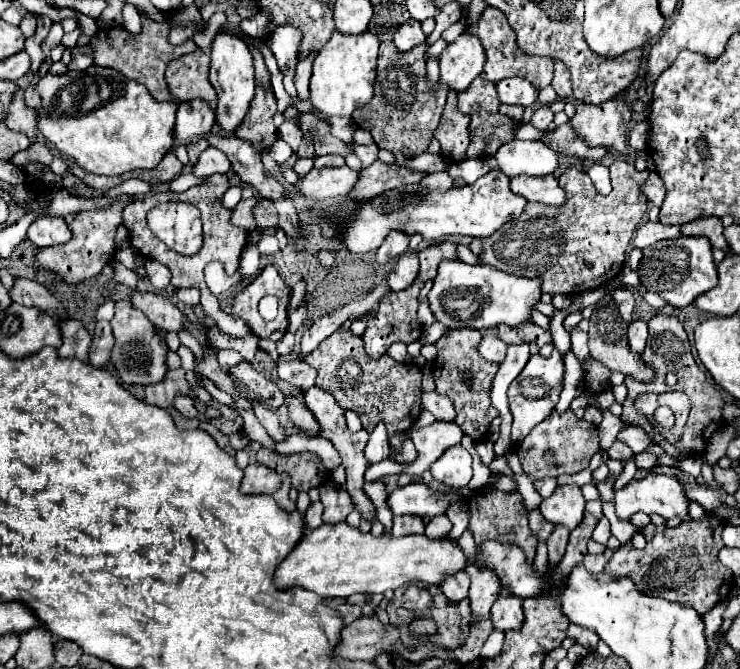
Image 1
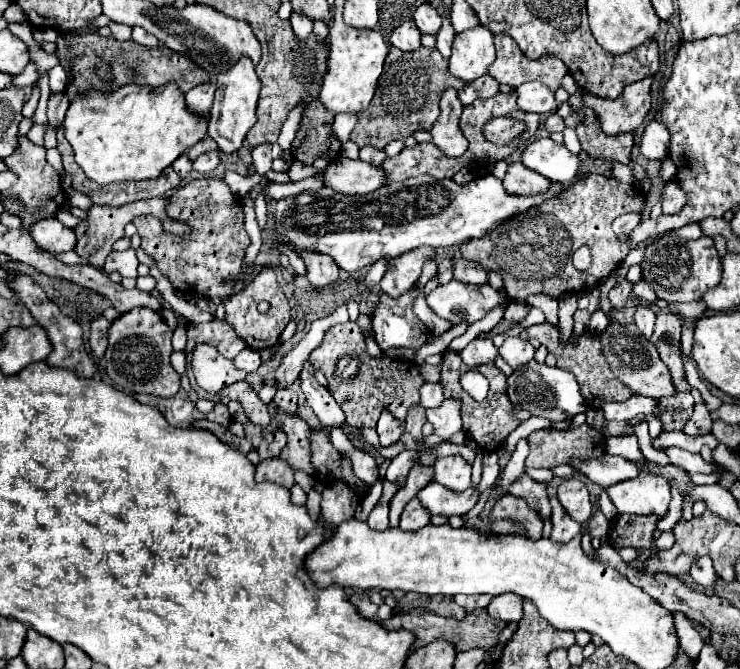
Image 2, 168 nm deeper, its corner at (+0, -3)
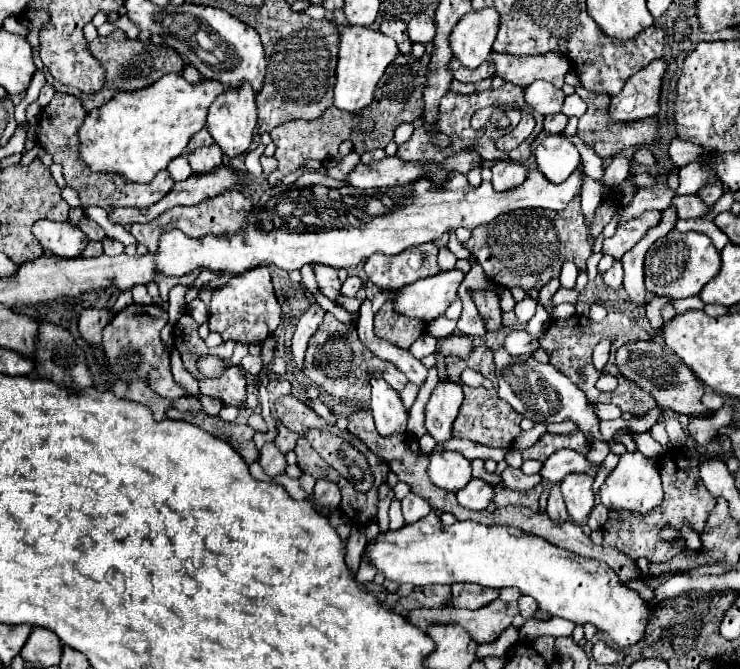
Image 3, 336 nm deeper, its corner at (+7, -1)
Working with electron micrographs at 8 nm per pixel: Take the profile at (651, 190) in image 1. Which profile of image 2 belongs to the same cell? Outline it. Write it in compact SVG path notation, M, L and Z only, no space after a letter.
M667 182L661 192L661 206L663 214L675 214L685 204L685 192L677 186L677 182Z

